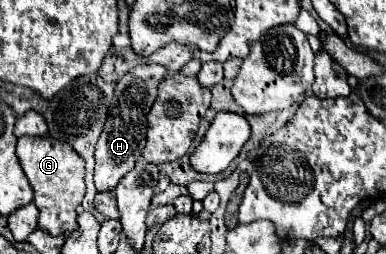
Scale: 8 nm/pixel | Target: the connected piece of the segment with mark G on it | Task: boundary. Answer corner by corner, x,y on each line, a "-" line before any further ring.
21,137
17,141
17,157
35,191
33,203
39,209
39,229
51,235
69,235
77,229
77,207
85,195
85,161
75,149
53,137

